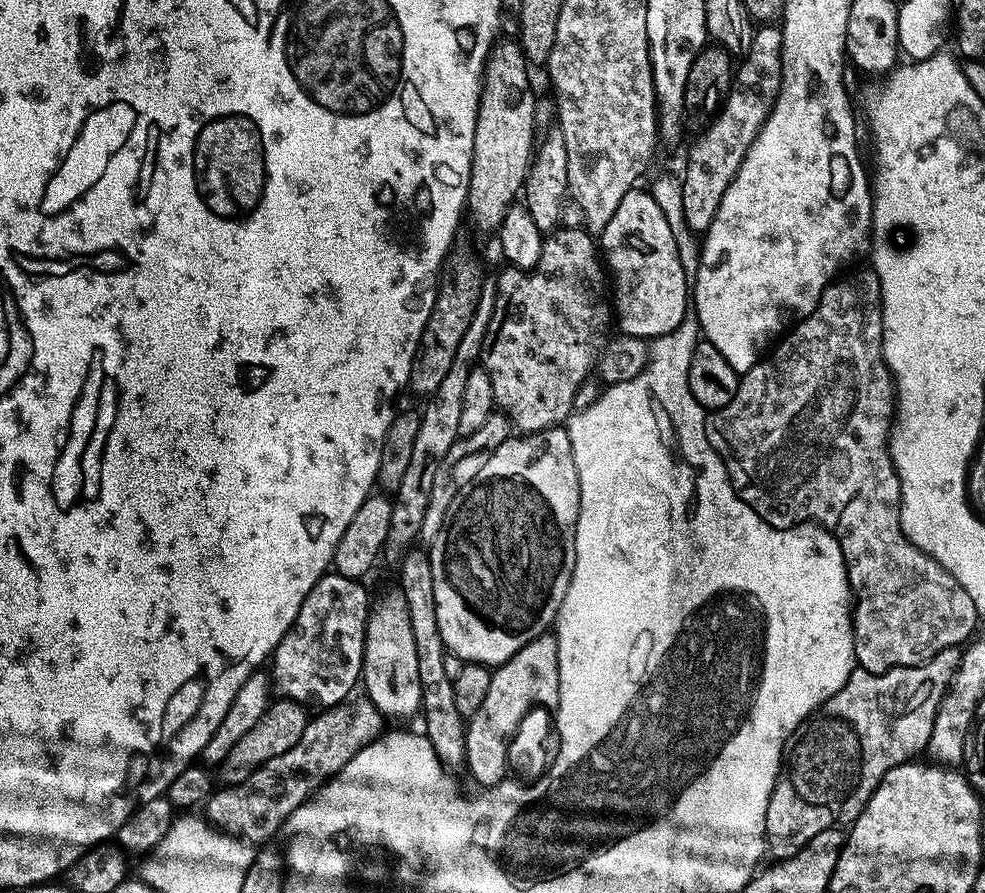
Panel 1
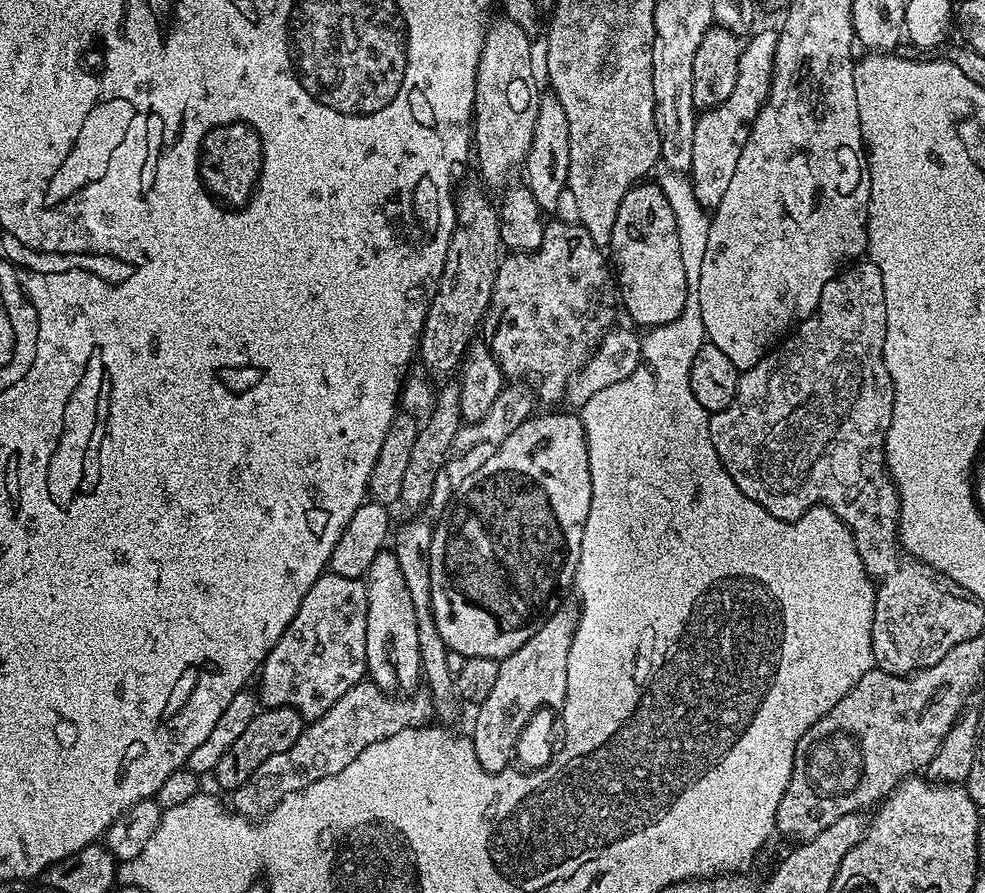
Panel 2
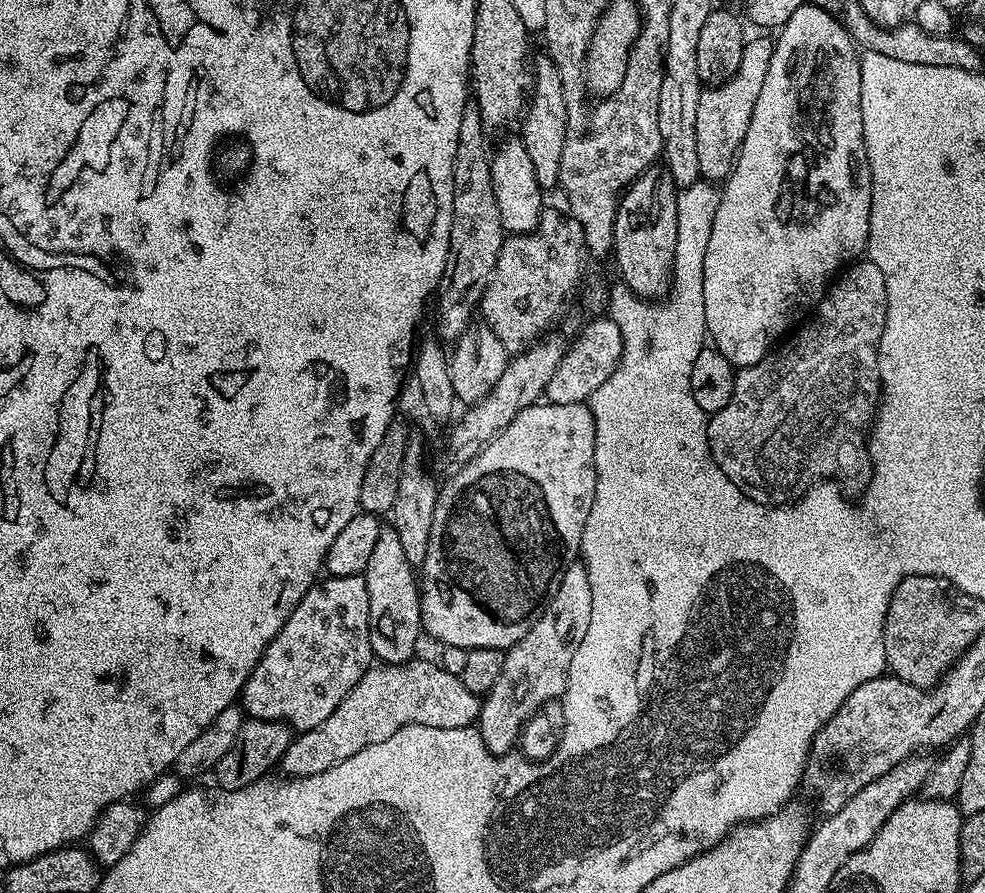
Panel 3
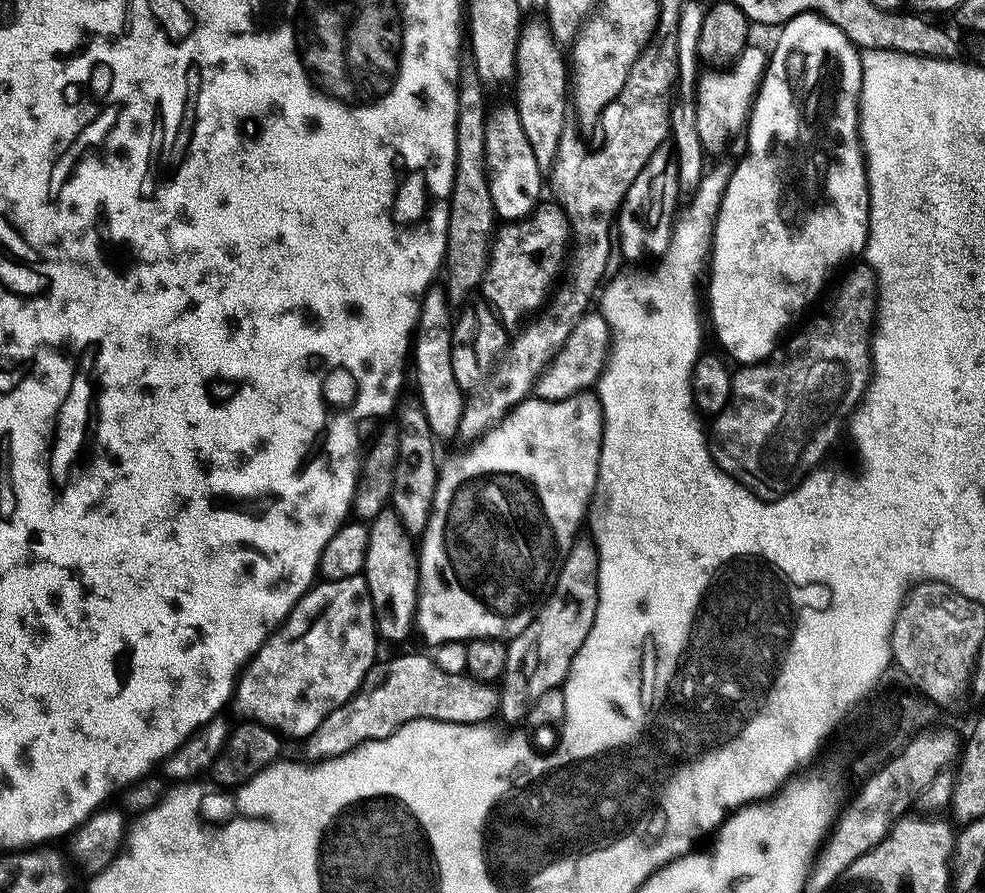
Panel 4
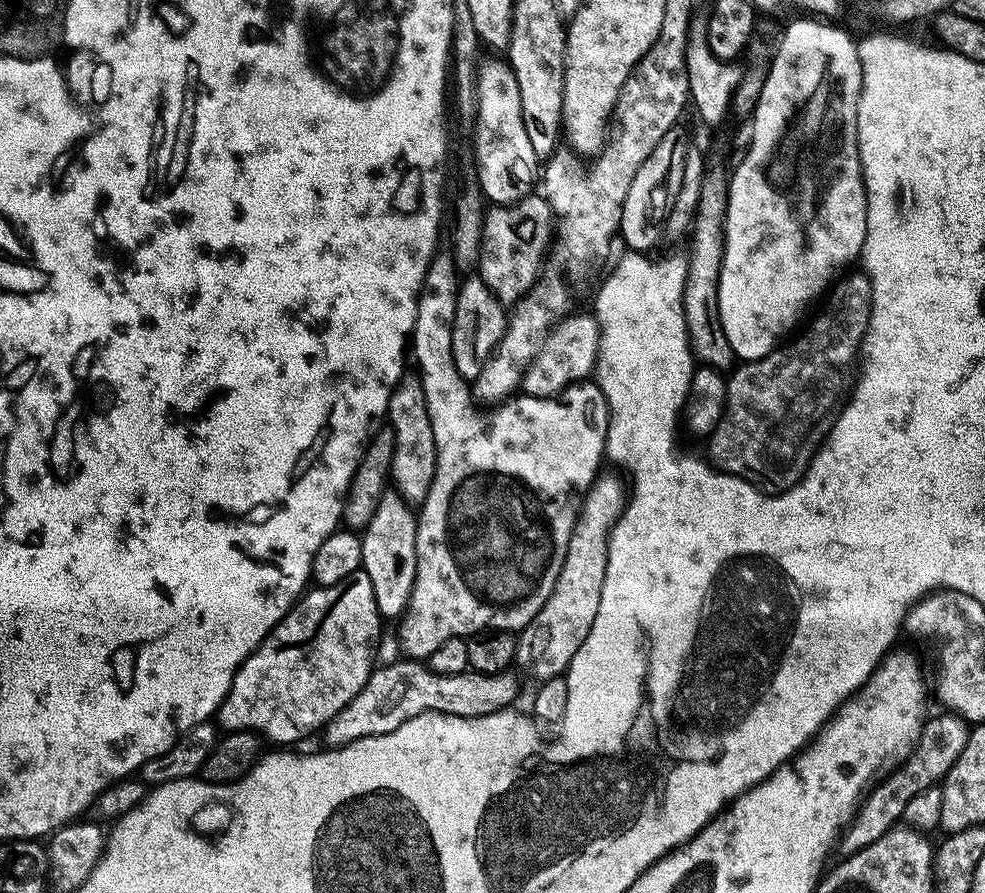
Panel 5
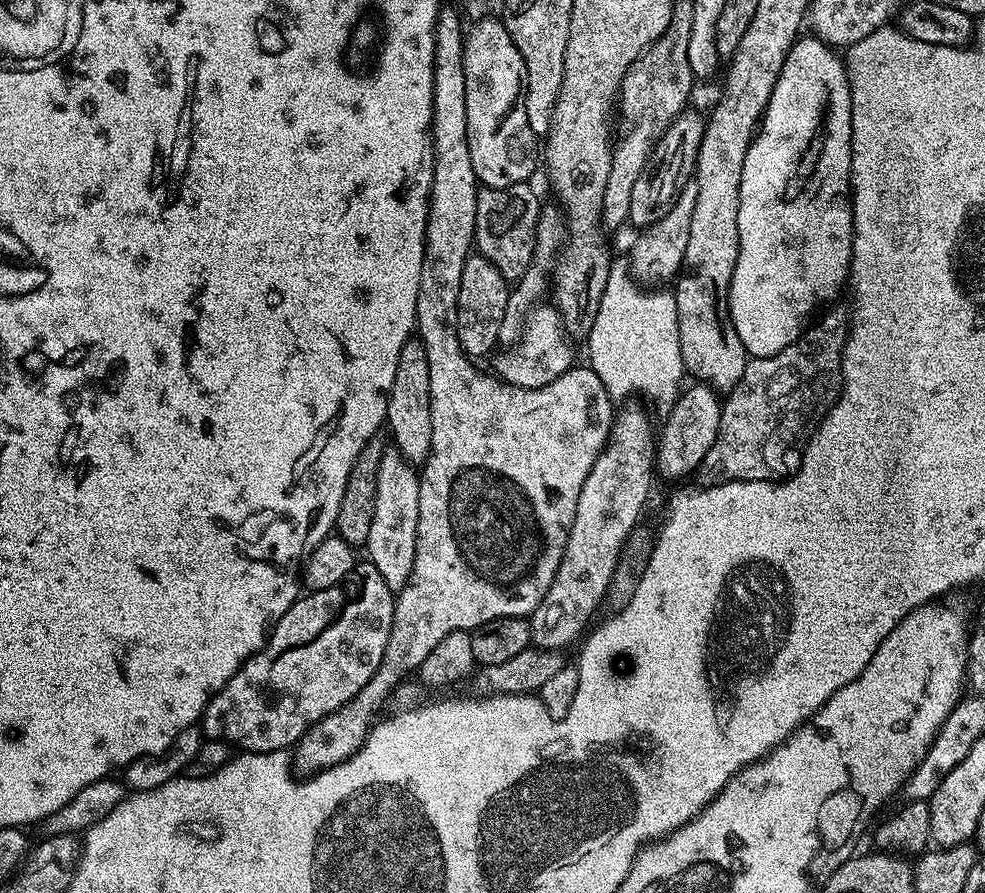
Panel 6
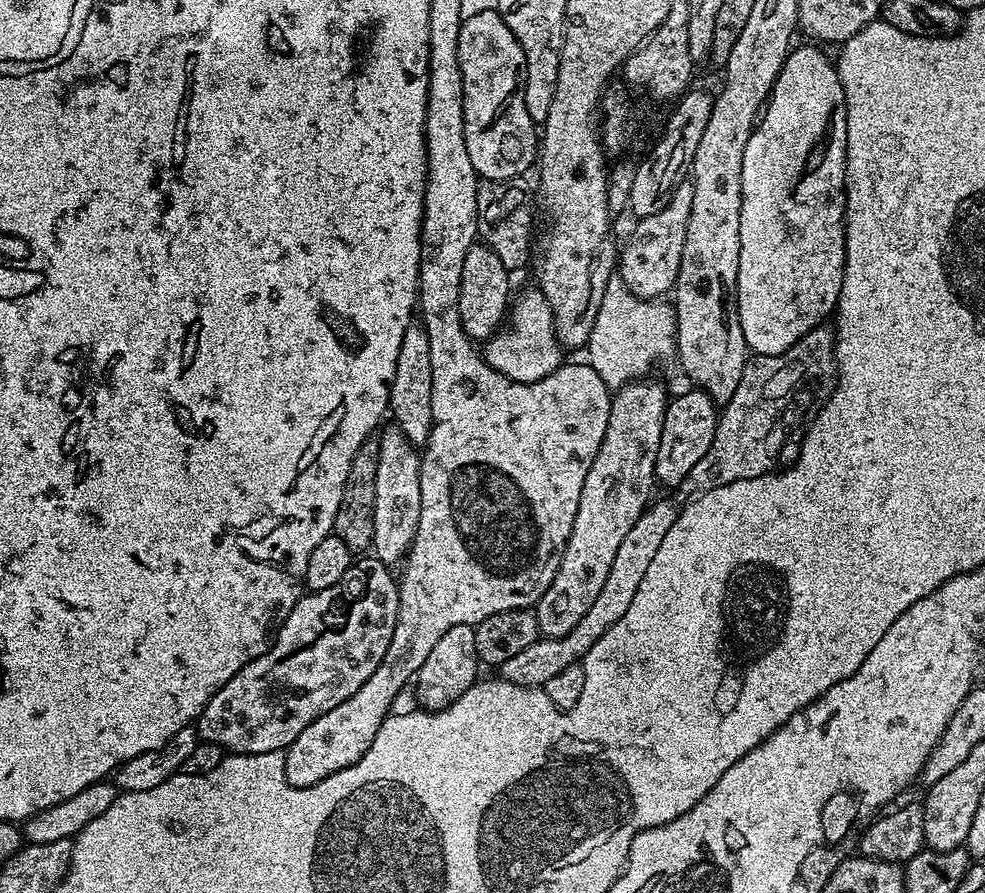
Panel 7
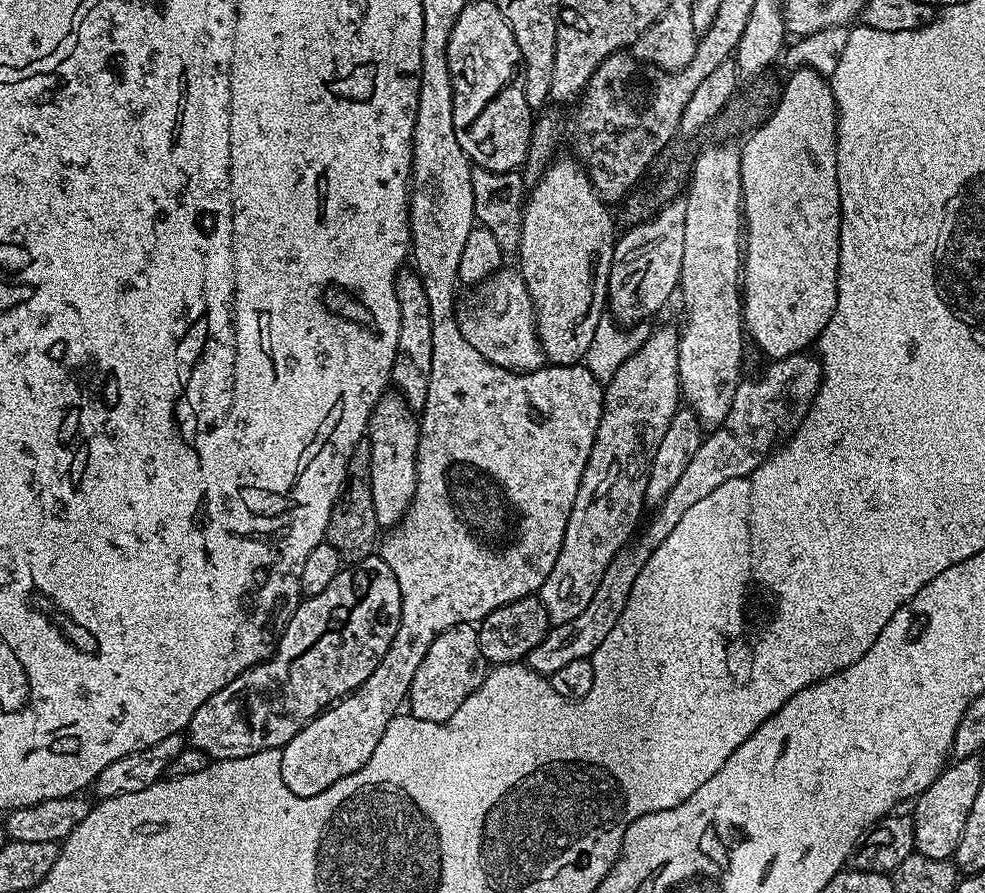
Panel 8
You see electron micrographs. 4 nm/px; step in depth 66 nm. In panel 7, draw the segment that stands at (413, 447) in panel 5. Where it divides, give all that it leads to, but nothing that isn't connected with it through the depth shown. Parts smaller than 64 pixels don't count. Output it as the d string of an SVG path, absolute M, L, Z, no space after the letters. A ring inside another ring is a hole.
M412 322L402 336L398 348L398 357L395 362L394 378L388 389L389 413L394 416L393 423L413 446L422 446L427 443L433 422L433 370L430 367L430 342L423 325Z

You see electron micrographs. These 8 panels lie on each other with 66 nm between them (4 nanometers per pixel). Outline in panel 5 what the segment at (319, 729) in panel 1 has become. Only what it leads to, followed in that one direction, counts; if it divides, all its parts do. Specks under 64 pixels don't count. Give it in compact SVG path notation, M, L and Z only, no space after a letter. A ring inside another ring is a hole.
M400 658L389 668L377 667L368 677L366 686L323 729L329 745L343 746L367 736L390 734L402 722L418 718L418 714L440 712L443 716L485 716L511 709L520 696L520 680L515 671L459 672L443 676L433 672L427 663Z

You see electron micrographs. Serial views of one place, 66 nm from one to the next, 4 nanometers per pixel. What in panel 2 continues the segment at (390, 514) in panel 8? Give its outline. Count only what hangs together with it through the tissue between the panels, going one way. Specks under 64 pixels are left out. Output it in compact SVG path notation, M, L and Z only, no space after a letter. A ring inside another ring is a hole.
M385 550L370 562L370 570L366 577L366 587L368 589L368 609L366 610L366 662L368 663L366 672L370 677L371 683L377 684L383 692L389 694L408 694L421 683L422 673L420 670L420 651L418 650L418 618L414 618L414 601L410 599L410 594L406 587L406 582L402 579L402 569L398 566L398 558L395 551Z

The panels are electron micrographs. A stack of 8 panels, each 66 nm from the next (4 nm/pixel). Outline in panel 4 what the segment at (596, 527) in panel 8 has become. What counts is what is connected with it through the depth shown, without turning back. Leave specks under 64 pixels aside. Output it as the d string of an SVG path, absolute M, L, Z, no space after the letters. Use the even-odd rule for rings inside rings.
M585 538L573 544L566 562L556 579L552 593L536 612L536 616L508 644L506 670L502 677L499 715L516 720L540 695L551 688L559 688L568 677L574 654L582 650L590 626L594 626L594 614L598 610L598 572L600 553L597 545Z

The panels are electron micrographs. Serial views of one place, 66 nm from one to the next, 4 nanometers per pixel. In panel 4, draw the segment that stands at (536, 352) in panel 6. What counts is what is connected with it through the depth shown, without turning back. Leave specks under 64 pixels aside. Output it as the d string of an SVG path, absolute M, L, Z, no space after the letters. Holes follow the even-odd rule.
M592 310L581 316L570 330L564 344L557 349L552 360L545 365L543 372L537 377L534 383L535 399L565 400L576 392L591 389L604 370L609 347L608 323L604 321L599 311Z

